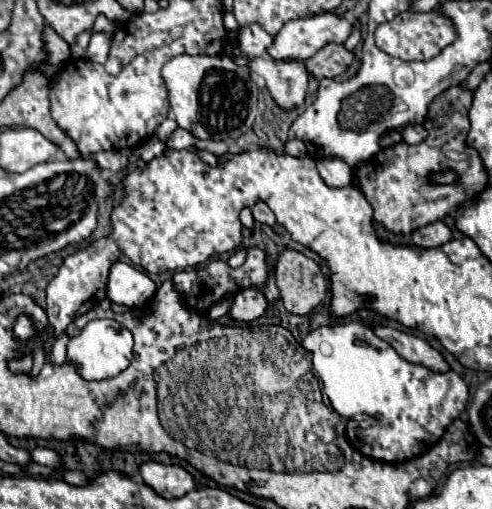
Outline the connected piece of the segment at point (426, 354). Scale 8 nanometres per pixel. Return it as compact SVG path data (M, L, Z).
M384 326L374 328L374 332L384 342L388 342L404 360L408 360L412 364L426 366L432 372L440 372L440 374L450 372L450 366L444 360L444 356L438 350L434 350L426 340L404 334L404 332L394 330L394 328L384 328Z

